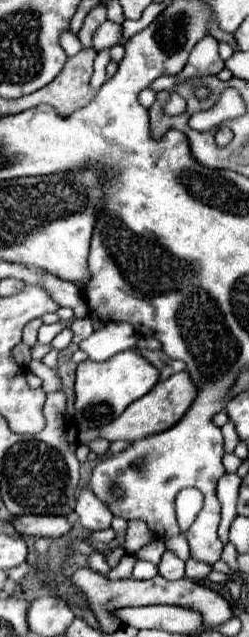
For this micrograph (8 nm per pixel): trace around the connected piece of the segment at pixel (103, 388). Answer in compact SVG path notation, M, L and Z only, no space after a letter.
M134 348L118 352L110 358L110 362L80 362L76 370L76 422L84 428L112 422L126 410L126 406L148 394L158 382L158 378L158 370Z

